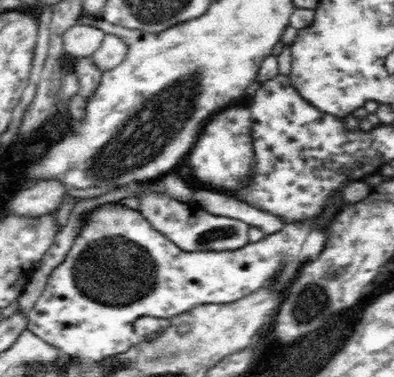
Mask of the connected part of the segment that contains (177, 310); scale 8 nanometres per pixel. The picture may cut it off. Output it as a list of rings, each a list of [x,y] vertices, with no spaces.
[[[111,207],[111,209],[117,211],[117,221],[105,221],[105,219],[99,219],[99,217],[91,219],[91,221],[86,221],[86,224],[83,226],[78,236],[74,237],[67,255],[65,255],[62,261],[51,271],[45,289],[41,292],[39,299],[32,305],[32,308],[27,313],[27,327],[29,331],[35,333],[35,335],[45,341],[45,343],[57,348],[61,353],[73,355],[73,357],[78,357],[81,360],[91,359],[91,361],[101,361],[101,359],[121,357],[123,351],[128,350],[133,345],[133,343],[127,343],[127,341],[131,341],[131,339],[129,339],[129,333],[133,331],[135,321],[140,317],[149,316],[167,320],[170,317],[179,316],[180,313],[187,312],[198,305],[231,304],[232,301],[237,301],[237,299],[241,299],[251,292],[259,291],[265,284],[268,284],[269,280],[277,277],[285,267],[293,267],[293,275],[295,275],[295,271],[299,271],[301,268],[299,265],[303,265],[304,261],[309,261],[309,258],[317,258],[318,255],[321,254],[326,241],[326,229],[323,229],[321,222],[315,222],[317,218],[307,218],[302,222],[289,223],[277,233],[266,235],[257,242],[249,242],[247,245],[240,247],[241,249],[235,251],[187,252],[179,249],[179,247],[172,241],[169,241],[162,233],[153,229],[153,226],[149,225],[149,221],[147,221],[137,210],[123,209],[123,207]]]

